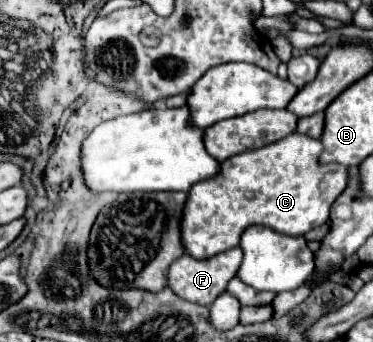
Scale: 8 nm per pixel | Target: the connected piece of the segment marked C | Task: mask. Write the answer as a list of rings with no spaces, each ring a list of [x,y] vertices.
[[[289,134],[287,138],[279,140],[277,144],[269,144],[259,150],[249,150],[239,156],[227,158],[221,162],[219,172],[213,178],[197,182],[187,196],[181,216],[181,242],[189,256],[205,260],[227,252],[239,244],[239,236],[249,226],[267,226],[287,236],[303,236],[311,228],[321,226],[329,220],[329,208],[335,198],[341,194],[347,182],[347,168],[337,164],[319,164],[319,154],[323,146],[319,140],[309,140],[303,134]]]

